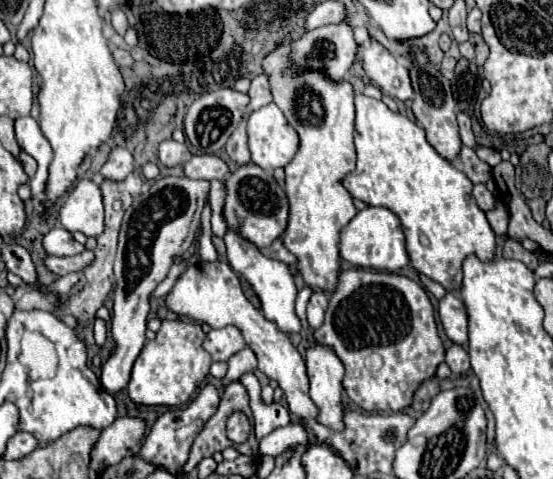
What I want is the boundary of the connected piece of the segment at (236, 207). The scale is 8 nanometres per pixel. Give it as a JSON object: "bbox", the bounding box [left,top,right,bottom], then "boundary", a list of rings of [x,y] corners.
{"bbox":[223,164,289,248],"boundary":[[[245,164],[225,180],[225,192],[227,192],[223,204],[225,224],[227,228],[237,230],[241,238],[249,240],[257,248],[265,248],[271,246],[271,242],[285,232],[289,218],[289,202],[285,190],[275,182],[271,172],[265,172],[255,164]]]}

